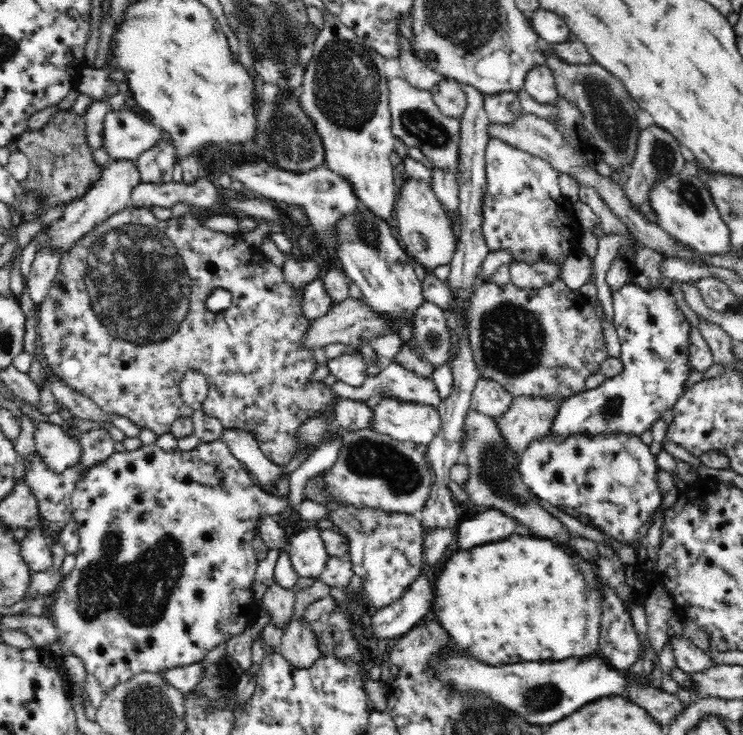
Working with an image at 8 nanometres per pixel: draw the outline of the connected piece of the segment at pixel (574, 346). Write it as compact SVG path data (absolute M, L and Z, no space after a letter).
M511 280L502 286L493 281L480 283L469 302L468 315L466 335L476 370L485 379L500 383L513 397L524 395L552 400L584 392L586 378L598 372L610 357L594 308L561 280L538 290L518 289Z

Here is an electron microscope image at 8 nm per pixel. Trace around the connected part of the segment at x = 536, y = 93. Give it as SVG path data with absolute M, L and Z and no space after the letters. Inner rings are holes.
M536 66L526 78L524 90L540 104L552 104L555 106L560 98L555 78L547 66Z

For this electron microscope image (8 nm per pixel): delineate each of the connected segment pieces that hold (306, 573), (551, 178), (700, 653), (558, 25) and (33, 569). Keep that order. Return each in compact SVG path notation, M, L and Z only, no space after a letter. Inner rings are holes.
M308 528L289 538L289 555L293 569L304 578L317 578L330 558L319 530Z
M501 138L489 139L484 154L484 192L480 198L480 217L482 217L482 237L488 245L489 252L508 251L511 263L557 264L563 267L564 260L572 255L572 222L578 222L570 210L570 201L562 196L558 185L560 171L547 160L520 150L504 142Z
M672 636L670 638L675 662L680 670L688 673L699 673L709 671L715 664L709 653L696 647L690 639L683 636Z
M540 8L530 14L530 18L534 31L547 44L562 44L568 42L570 28L558 14Z
M39 526L33 527L26 538L19 542L20 557L30 569L30 574L40 574L53 565L53 554L50 542Z

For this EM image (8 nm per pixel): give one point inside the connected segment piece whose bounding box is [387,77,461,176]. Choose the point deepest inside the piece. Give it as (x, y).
(416, 120)

